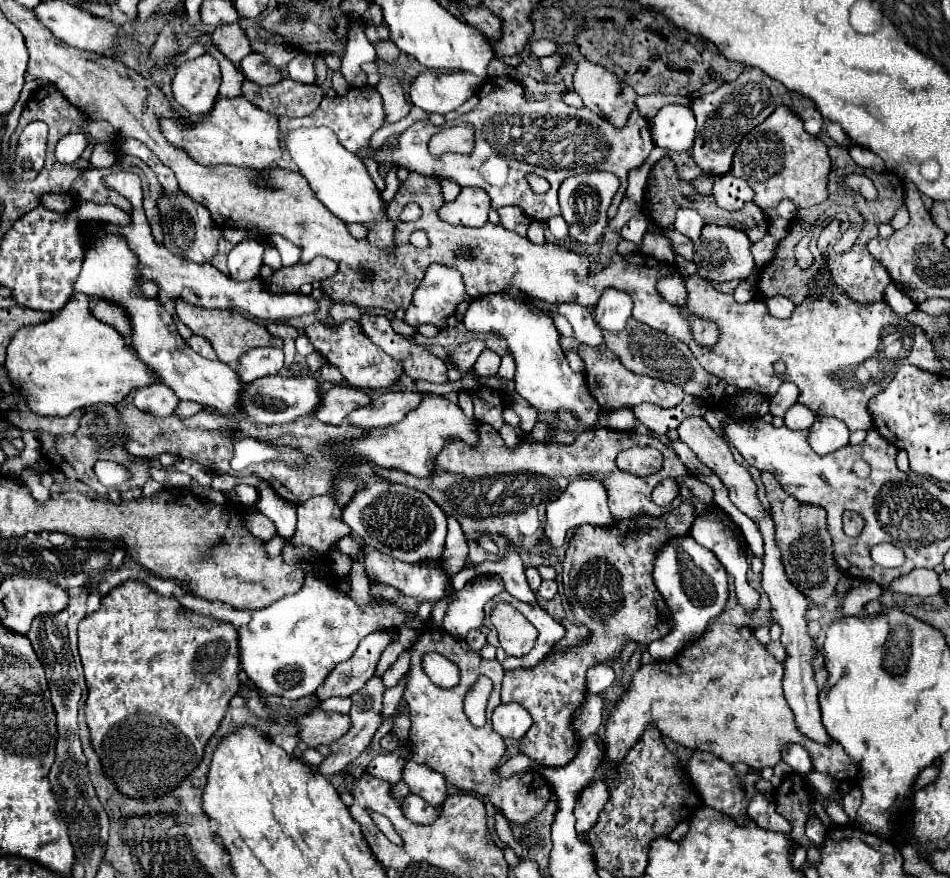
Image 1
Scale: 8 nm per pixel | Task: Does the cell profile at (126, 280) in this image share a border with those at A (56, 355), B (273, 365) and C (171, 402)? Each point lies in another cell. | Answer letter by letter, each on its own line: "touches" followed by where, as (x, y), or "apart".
A: touches (141, 361)
B: touches (239, 379)
C: touches (170, 388)

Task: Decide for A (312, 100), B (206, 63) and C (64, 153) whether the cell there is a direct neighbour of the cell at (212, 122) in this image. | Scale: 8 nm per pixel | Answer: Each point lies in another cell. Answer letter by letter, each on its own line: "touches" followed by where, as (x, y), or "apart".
A: touches (259, 107)
B: touches (211, 108)
C: apart

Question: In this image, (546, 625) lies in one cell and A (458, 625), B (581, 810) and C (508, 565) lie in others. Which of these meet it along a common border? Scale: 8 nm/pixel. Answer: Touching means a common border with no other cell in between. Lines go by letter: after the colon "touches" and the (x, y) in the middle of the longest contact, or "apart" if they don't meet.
A: touches (485, 603)
B: apart
C: touches (518, 598)

